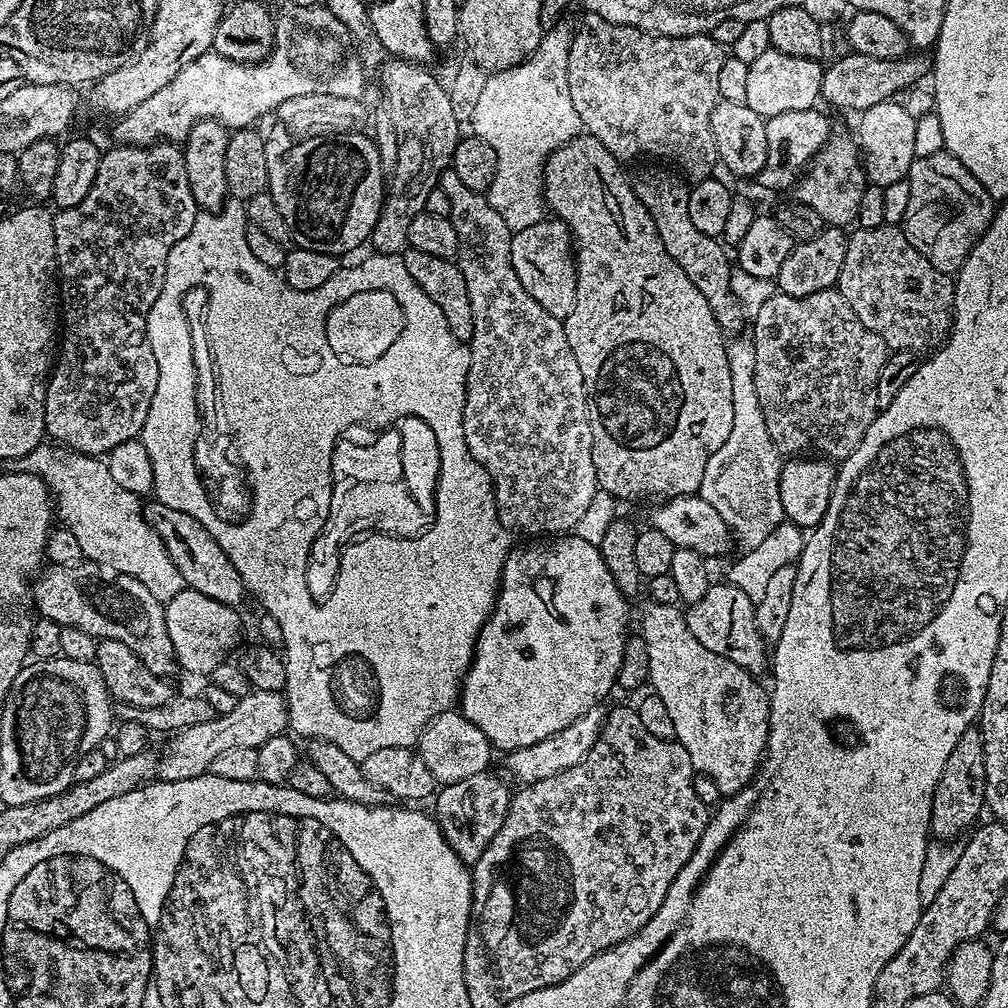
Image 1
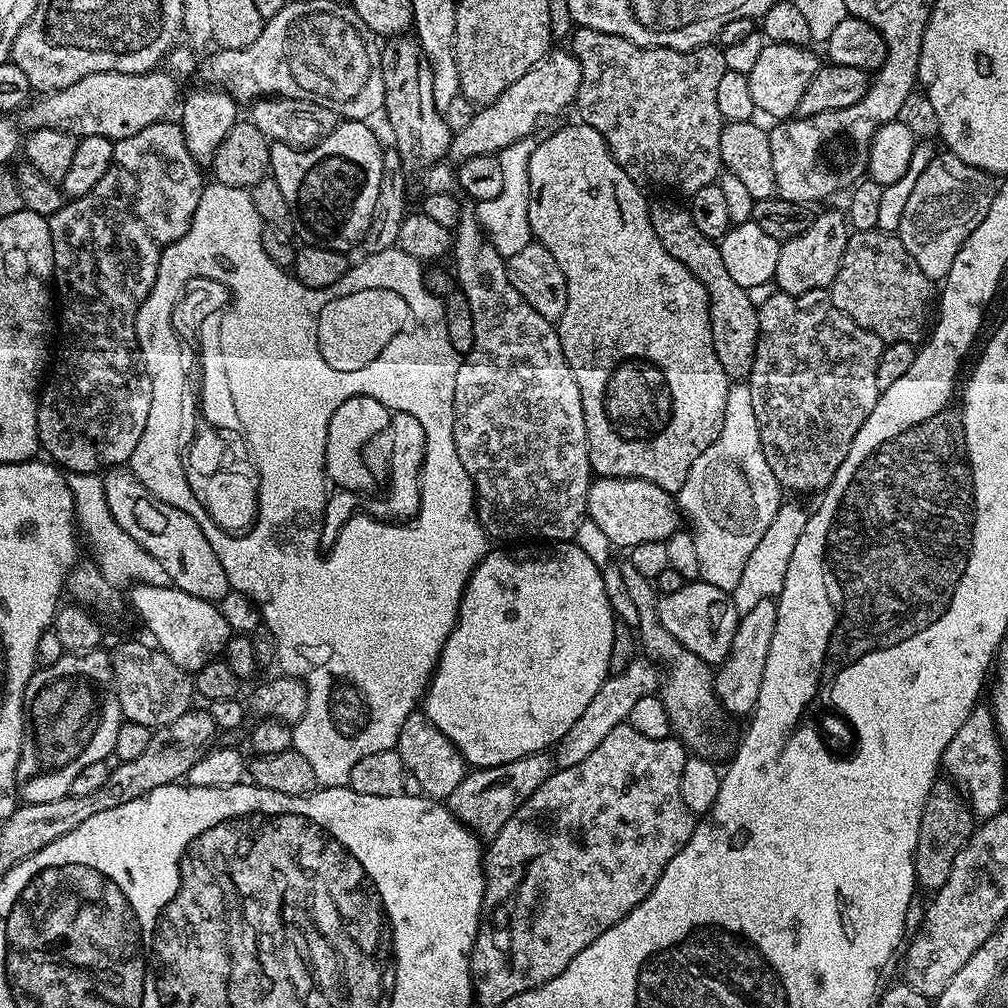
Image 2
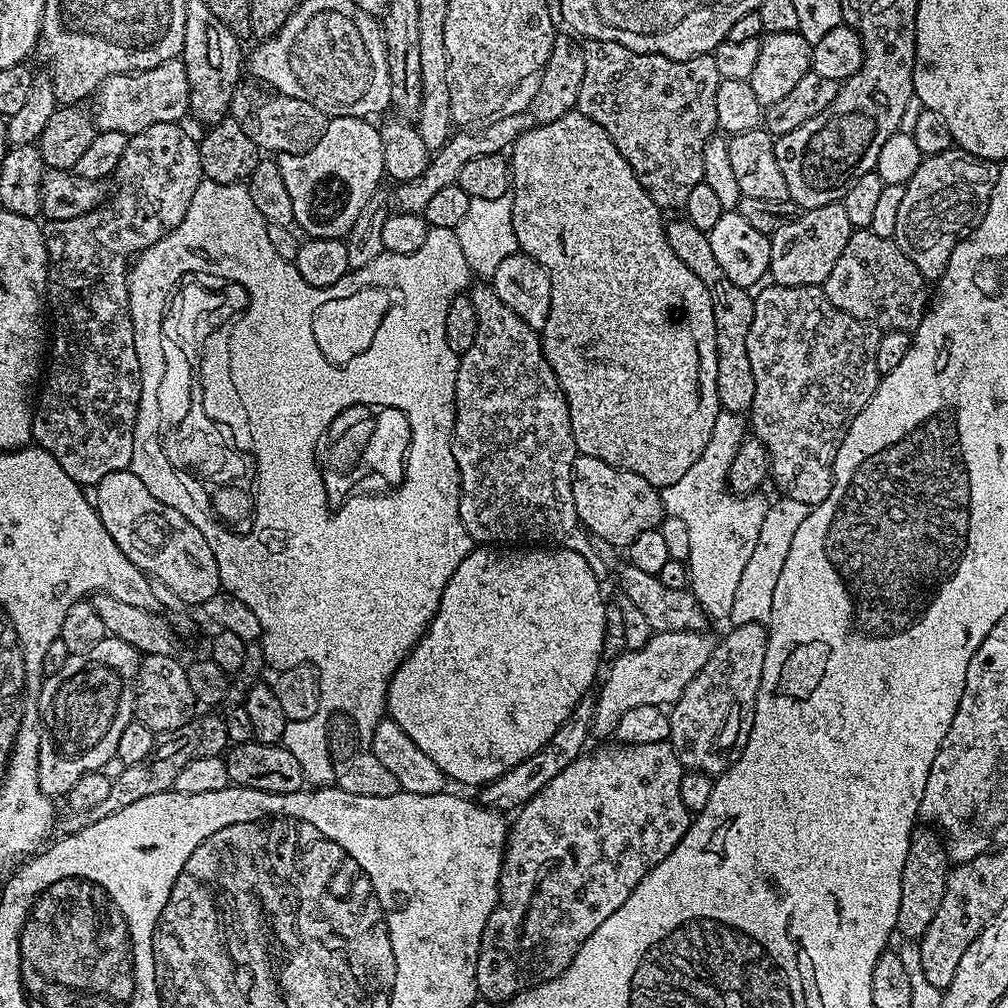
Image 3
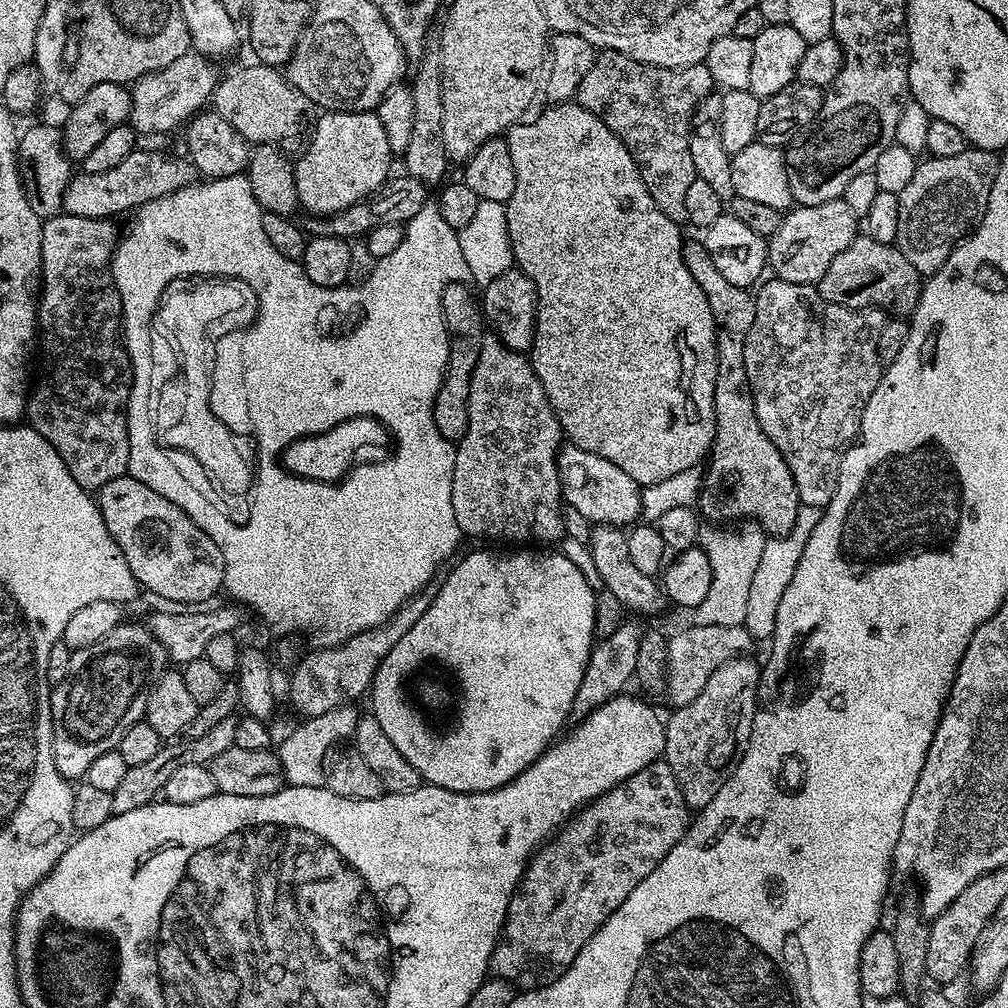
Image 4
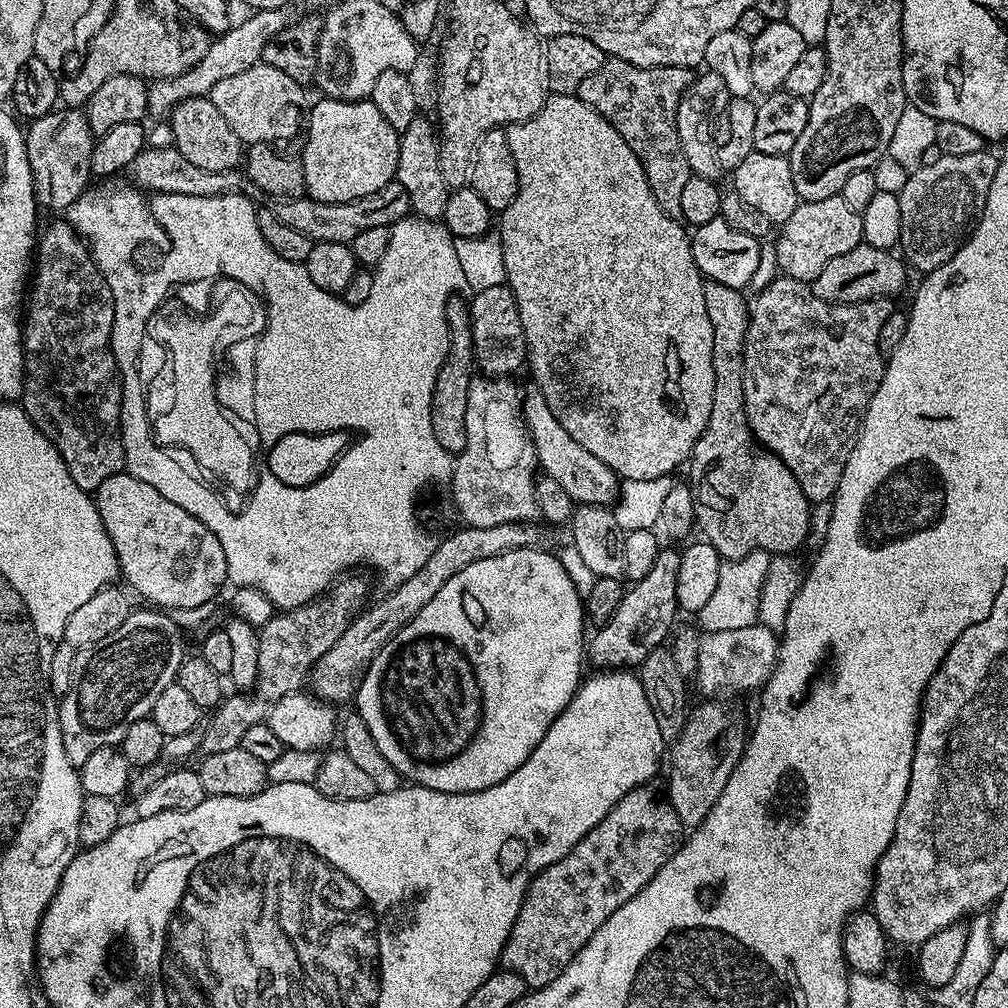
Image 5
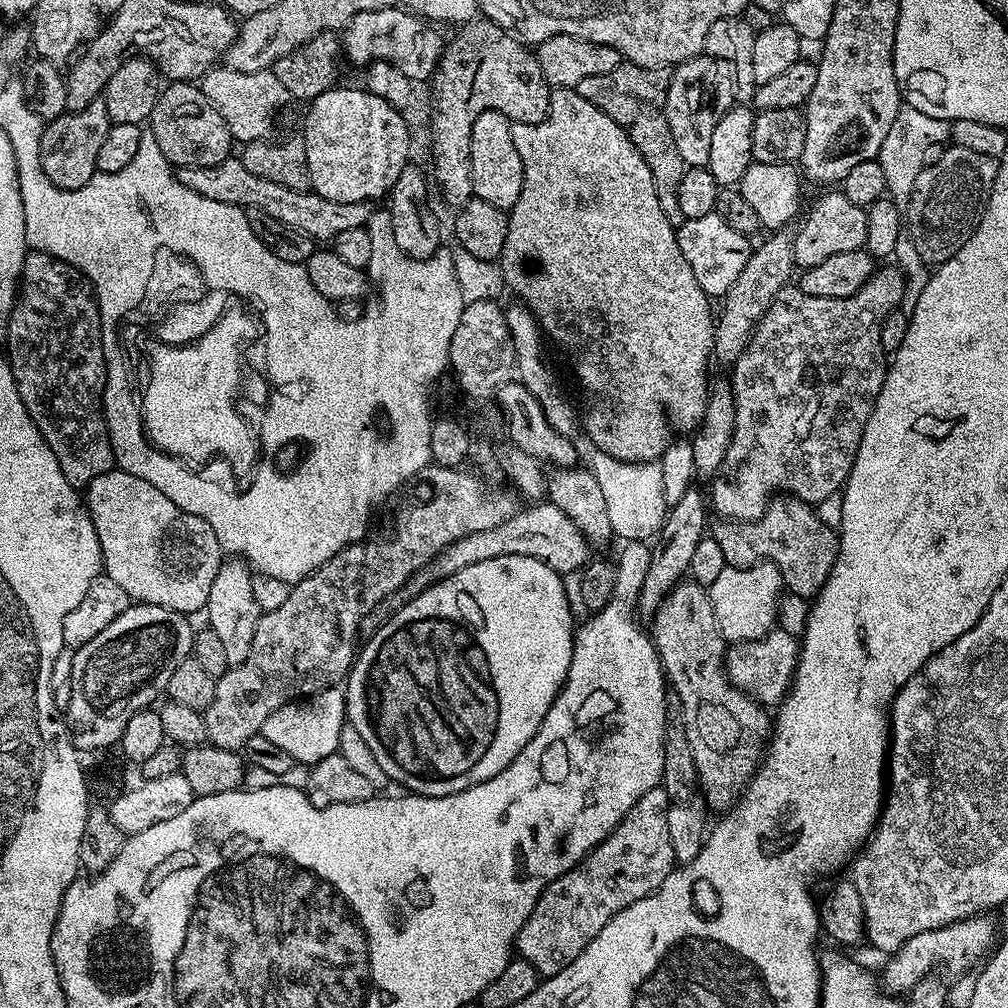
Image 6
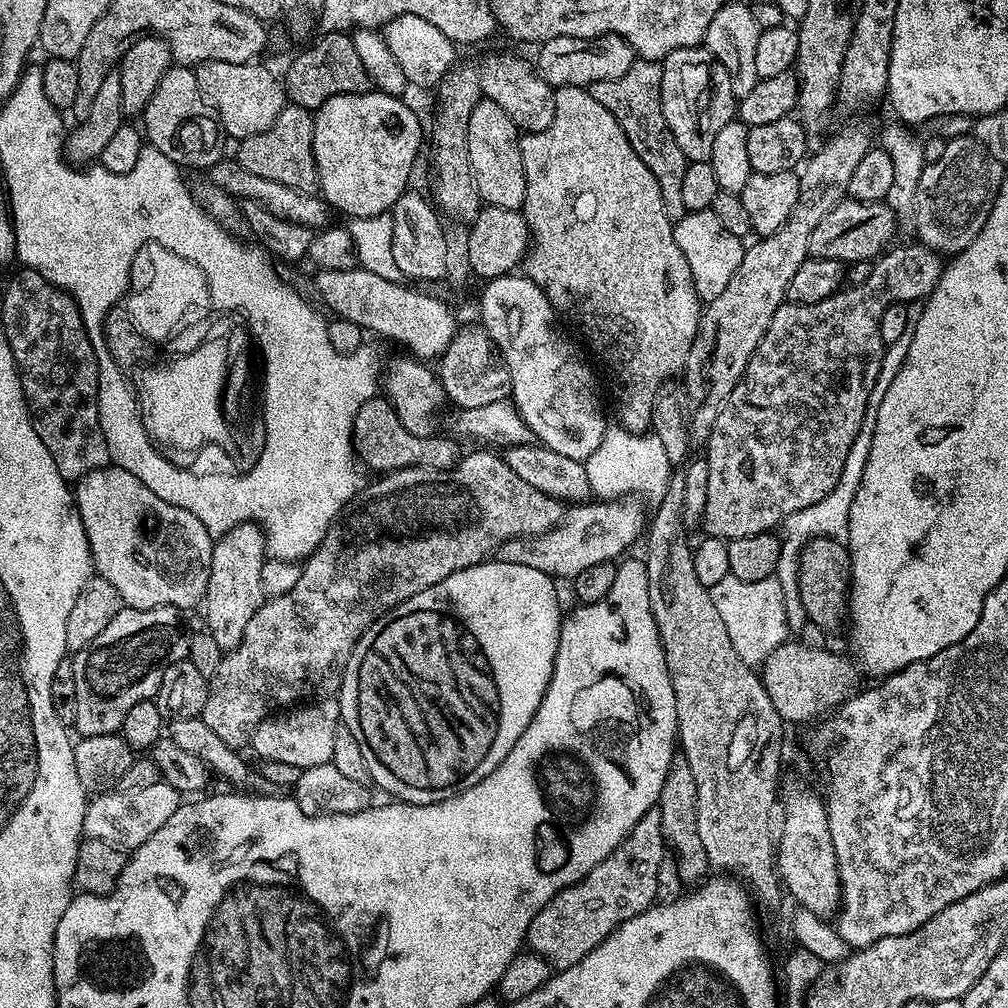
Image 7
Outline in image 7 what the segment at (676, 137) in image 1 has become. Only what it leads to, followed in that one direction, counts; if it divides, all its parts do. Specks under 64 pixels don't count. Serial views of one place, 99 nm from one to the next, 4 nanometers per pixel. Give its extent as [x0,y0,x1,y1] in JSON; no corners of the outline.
[590,58,690,222]

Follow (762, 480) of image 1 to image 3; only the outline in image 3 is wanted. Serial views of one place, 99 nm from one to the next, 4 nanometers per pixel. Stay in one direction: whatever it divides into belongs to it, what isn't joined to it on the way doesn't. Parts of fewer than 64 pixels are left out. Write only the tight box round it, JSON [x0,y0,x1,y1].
[659,410,769,620]

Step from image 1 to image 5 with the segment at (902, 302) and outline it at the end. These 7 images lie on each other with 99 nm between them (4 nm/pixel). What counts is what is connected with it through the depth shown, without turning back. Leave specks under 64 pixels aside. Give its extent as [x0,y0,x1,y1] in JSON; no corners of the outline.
[810,242,908,304]

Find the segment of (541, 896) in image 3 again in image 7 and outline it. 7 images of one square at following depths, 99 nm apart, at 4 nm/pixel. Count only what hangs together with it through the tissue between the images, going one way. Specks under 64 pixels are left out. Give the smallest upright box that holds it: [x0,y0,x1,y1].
[527,807,666,970]

